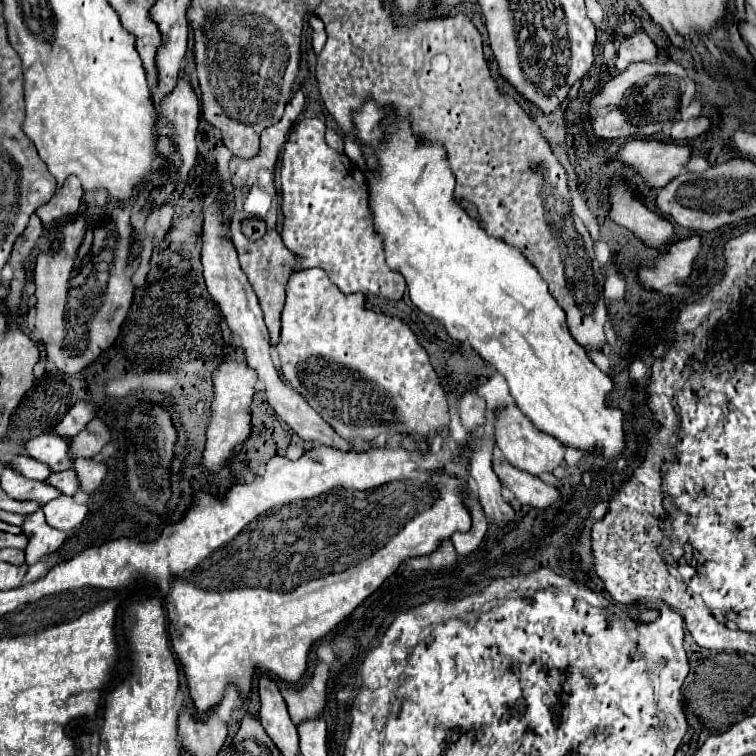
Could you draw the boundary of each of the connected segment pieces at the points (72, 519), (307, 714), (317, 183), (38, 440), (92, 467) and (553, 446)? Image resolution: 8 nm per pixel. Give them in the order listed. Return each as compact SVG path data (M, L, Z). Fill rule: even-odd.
M60 495L58 499L50 501L42 511L44 511L50 527L60 529L60 531L70 531L84 521L88 507L82 503L76 503L72 497Z
M324 661L314 663L314 673L308 681L294 687L282 687L280 693L288 705L292 721L298 725L304 719L316 719L326 705L326 681L328 665Z
M302 119L298 121L284 145L282 151L282 167L280 167L280 181L282 181L282 241L294 255L298 263L294 271L320 267L328 273L330 281L344 293L374 293L384 299L398 301L406 291L404 277L386 267L382 239L372 229L372 217L368 209L368 185L358 167L340 155L338 151L330 149L324 141L324 123L320 119Z
M54 431L42 433L40 437L32 437L24 443L24 455L42 461L50 467L50 471L62 471L70 469L72 463L68 461L68 447L70 443L62 437L58 437Z
M78 459L74 463L74 471L78 473L78 483L84 493L92 493L100 487L106 477L106 467L102 463L94 463L92 459Z
M516 405L496 407L494 409L494 441L496 447L502 451L502 455L512 463L514 467L528 471L532 475L540 473L552 473L558 465L564 463L564 447L558 439L538 431L532 421L528 421Z

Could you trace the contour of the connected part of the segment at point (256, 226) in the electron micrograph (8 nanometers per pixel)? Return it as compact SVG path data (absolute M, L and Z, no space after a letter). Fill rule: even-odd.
M250 219L250 221L246 221L244 225L242 225L242 231L244 231L244 235L246 237L250 237L250 239L260 239L264 233L266 233L266 225L264 225L264 221L258 221L258 219Z

